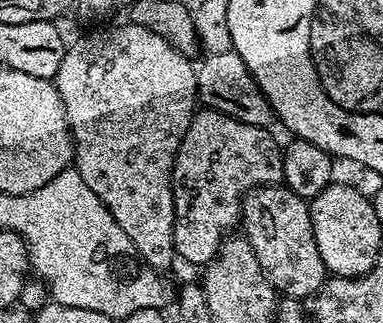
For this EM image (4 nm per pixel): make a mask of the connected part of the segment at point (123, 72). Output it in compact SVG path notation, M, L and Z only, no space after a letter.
M123 23L123 25L114 25L111 29L100 29L104 27L98 27L95 33L86 33L79 41L71 40L66 46L66 54L63 61L60 63L60 71L53 77L52 81L58 88L59 97L63 103L63 111L66 113L66 121L69 125L70 135L73 137L73 168L78 170L80 179L84 179L84 183L88 183L88 187L92 187L92 191L96 191L96 195L104 203L104 207L108 207L108 211L112 215L112 219L116 219L116 223L120 223L120 231L124 231L124 235L128 235L128 239L132 239L134 244L135 253L139 254L143 261L147 265L150 265L154 269L159 271L166 271L173 261L176 261L176 254L174 252L174 182L172 180L174 175L174 157L178 153L180 143L184 139L184 135L188 131L188 127L194 121L194 114L196 112L196 102L198 101L198 70L195 62L191 58L185 57L180 51L176 51L176 47L172 47L172 43L168 43L168 39L164 39L160 35L156 35L156 31L148 31L143 25L131 25L129 23Z

